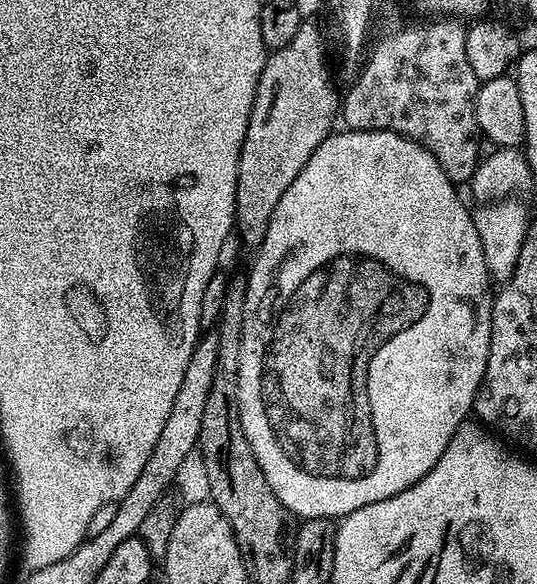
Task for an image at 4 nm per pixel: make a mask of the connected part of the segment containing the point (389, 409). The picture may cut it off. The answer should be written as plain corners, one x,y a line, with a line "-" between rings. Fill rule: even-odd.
354,131
332,132
330,137
326,137
309,155
309,163
289,183
289,188
285,190
285,195
277,199
277,207
267,224
265,239
259,245
254,254
255,266
251,273
246,274
247,294
245,295
245,323
243,324
243,338
241,339
241,375
239,376
239,410
241,411
241,427
245,427
245,439
249,439
249,447
253,447
253,455
257,455
257,463
261,471
265,471
265,479
269,479
269,487
273,487
273,495
285,503
285,507
296,518
306,519
308,517
329,517
332,519
342,519
353,511
365,507
369,503
377,503
381,499
389,499
417,483
425,474
431,470
441,459
445,447
449,447
449,439
459,430
459,426
468,420
472,412
475,396
479,394
479,388
485,375
485,367
489,359
489,343
491,342
491,307
493,304
493,282
485,267
485,251
481,251
481,235
477,235
475,218
472,210
467,210
465,202
459,198
456,182
450,181
437,159
425,151
425,147
418,145
416,141
410,141
408,137
402,137
389,131

